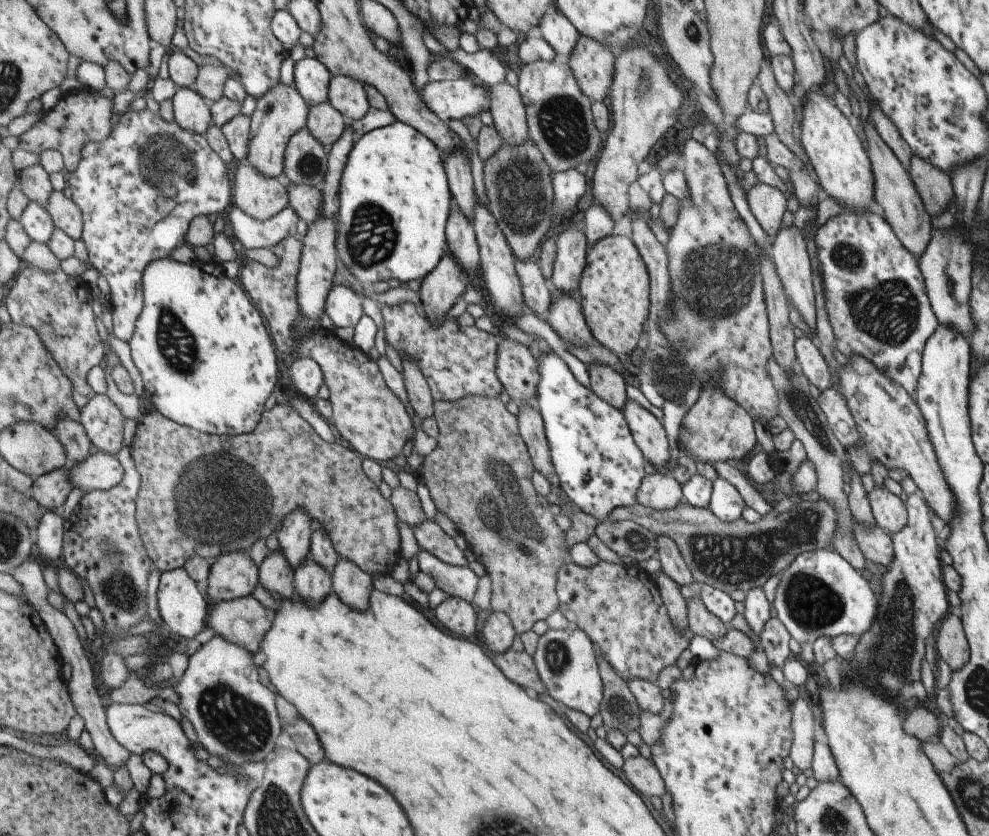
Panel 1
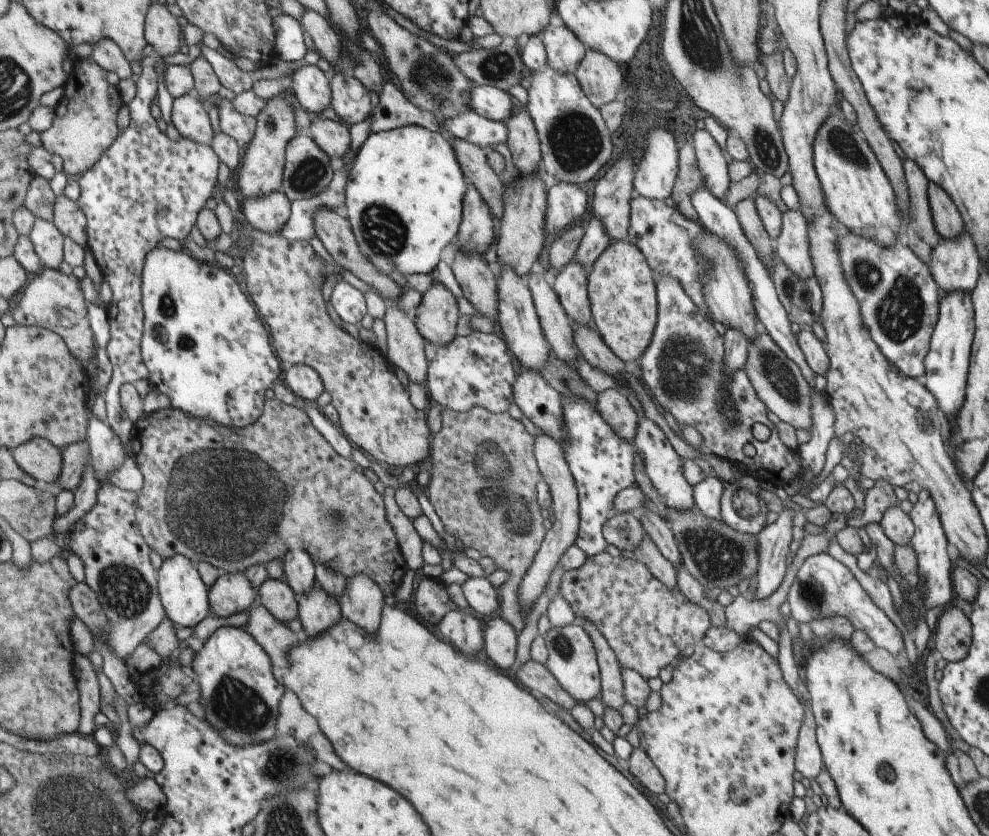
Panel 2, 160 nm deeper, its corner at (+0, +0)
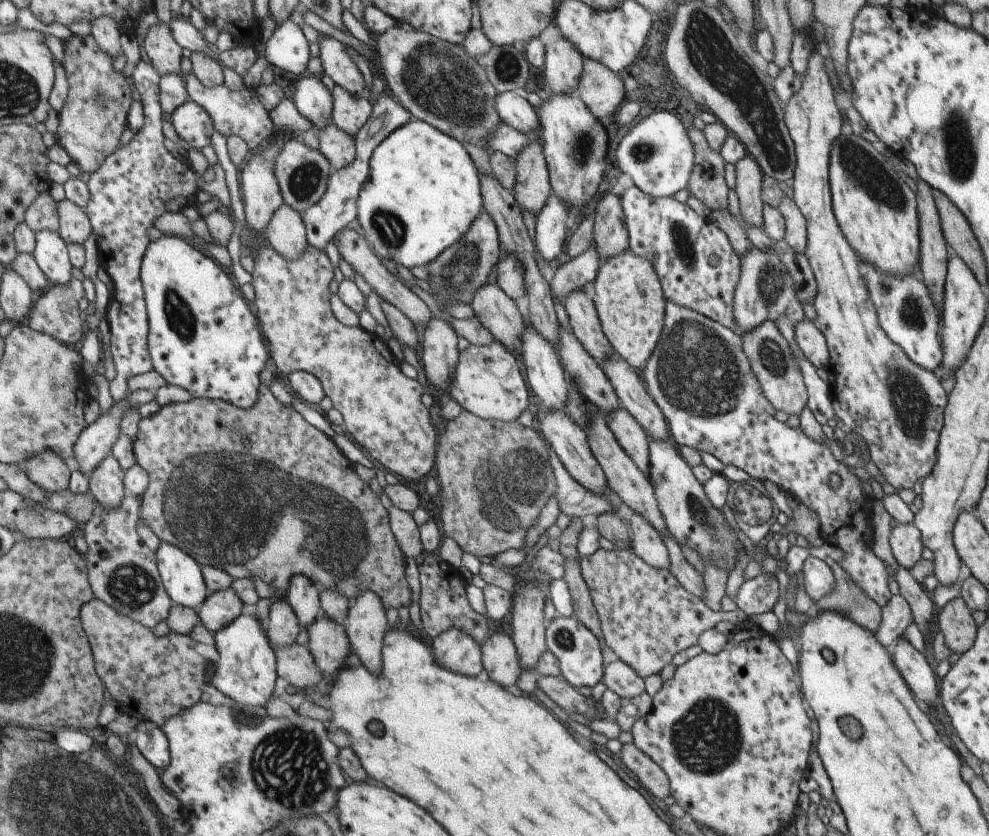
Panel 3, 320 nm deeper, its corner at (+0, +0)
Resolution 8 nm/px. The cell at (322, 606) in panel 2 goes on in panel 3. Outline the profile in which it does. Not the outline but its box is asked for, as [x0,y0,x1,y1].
[305,611,349,681]

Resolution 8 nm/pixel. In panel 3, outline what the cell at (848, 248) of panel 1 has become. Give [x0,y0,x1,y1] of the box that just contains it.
[858,260,942,371]

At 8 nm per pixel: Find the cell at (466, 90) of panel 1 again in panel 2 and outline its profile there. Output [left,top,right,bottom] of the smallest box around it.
[467,85,517,123]

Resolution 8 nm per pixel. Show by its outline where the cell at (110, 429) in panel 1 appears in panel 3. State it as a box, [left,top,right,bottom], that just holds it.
[90,455,128,511]

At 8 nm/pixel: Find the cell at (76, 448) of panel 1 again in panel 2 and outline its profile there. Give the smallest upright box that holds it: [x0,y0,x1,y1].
[54,462,102,536]

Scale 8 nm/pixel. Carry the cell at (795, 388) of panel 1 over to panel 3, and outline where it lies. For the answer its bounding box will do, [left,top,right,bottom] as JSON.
[741,319,807,416]

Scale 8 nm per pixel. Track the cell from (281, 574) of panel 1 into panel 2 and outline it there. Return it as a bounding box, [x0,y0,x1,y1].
[258,578,298,623]

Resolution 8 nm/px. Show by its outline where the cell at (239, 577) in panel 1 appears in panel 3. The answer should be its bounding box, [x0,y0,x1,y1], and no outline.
[198,588,241,634]

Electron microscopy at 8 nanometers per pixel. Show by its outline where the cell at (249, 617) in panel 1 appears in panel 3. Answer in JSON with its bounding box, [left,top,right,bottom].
[273,644,321,690]

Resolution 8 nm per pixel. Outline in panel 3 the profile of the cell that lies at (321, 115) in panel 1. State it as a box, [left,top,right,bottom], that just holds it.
[317,125,355,170]

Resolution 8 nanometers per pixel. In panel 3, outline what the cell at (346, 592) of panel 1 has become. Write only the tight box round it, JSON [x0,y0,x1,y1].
[343,590,388,674]

